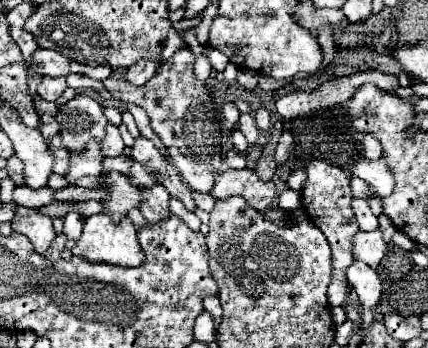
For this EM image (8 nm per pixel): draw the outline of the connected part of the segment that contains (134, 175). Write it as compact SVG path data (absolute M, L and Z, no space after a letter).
M132 163L132 167L126 171L126 177L130 179L130 183L134 183L138 187L150 187L156 183L156 179L152 175L148 175L146 169L138 163Z

